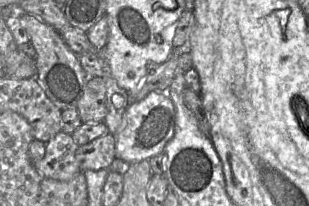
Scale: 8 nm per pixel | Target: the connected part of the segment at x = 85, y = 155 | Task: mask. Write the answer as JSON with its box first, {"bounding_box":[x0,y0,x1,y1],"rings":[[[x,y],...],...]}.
{"bounding_box":[76,133,115,171],"rings":[[[107,133],[91,142],[78,146],[76,158],[82,171],[108,168],[115,158],[115,138]]]}

